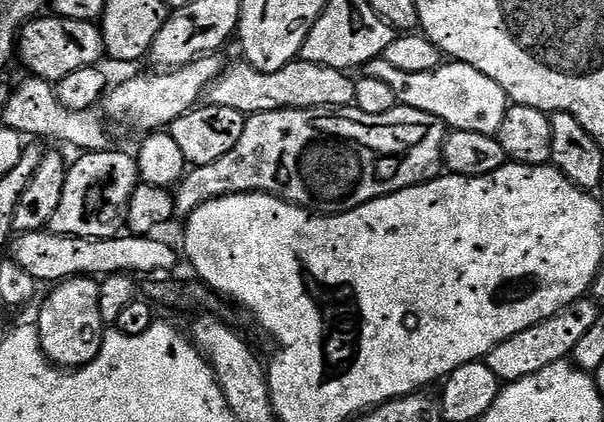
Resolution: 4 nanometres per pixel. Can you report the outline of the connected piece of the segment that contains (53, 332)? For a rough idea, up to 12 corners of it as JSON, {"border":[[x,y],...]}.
{"border":[[99,281],[53,285],[36,323],[42,353],[83,368],[102,349]]}

